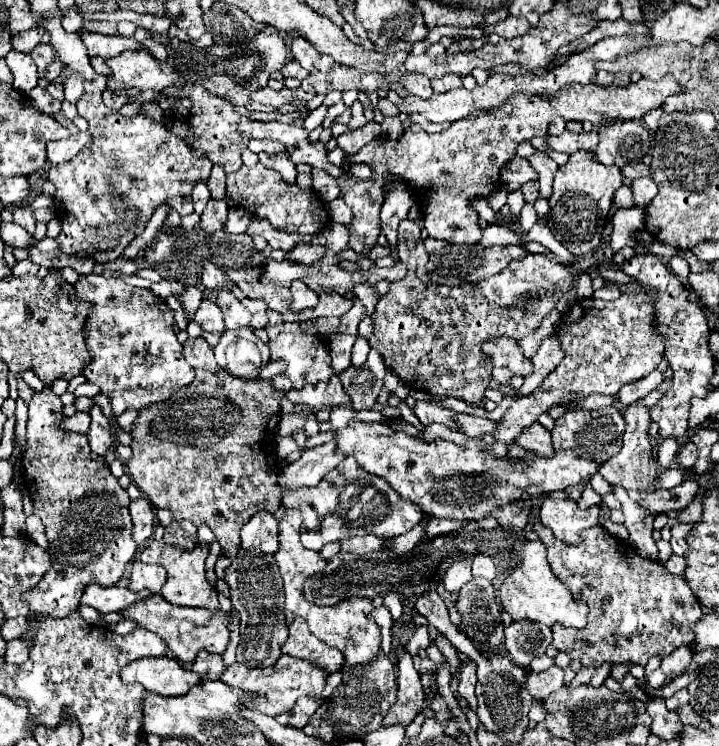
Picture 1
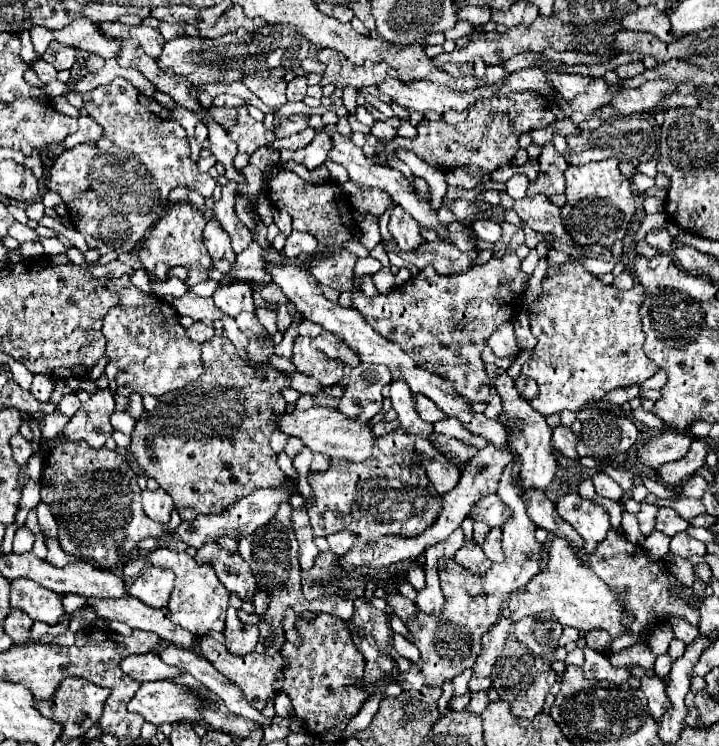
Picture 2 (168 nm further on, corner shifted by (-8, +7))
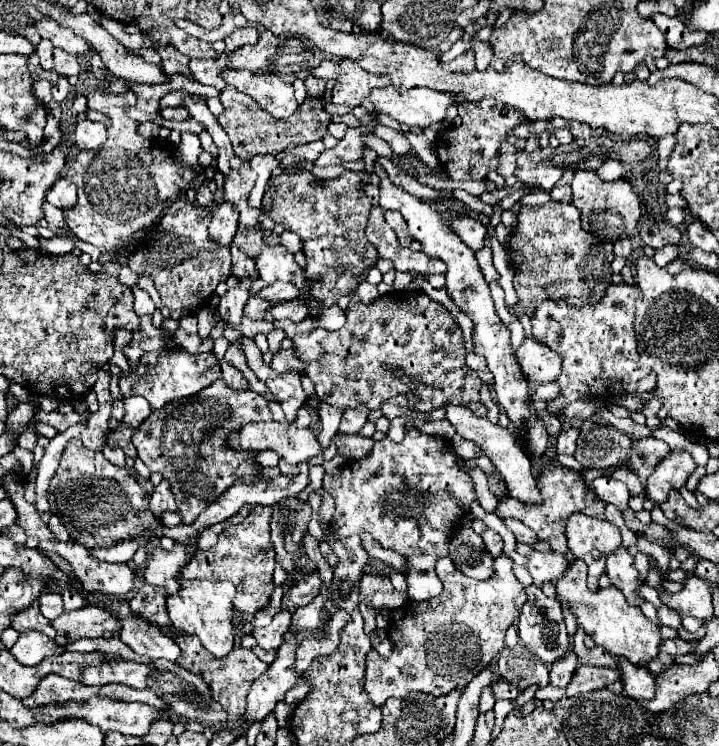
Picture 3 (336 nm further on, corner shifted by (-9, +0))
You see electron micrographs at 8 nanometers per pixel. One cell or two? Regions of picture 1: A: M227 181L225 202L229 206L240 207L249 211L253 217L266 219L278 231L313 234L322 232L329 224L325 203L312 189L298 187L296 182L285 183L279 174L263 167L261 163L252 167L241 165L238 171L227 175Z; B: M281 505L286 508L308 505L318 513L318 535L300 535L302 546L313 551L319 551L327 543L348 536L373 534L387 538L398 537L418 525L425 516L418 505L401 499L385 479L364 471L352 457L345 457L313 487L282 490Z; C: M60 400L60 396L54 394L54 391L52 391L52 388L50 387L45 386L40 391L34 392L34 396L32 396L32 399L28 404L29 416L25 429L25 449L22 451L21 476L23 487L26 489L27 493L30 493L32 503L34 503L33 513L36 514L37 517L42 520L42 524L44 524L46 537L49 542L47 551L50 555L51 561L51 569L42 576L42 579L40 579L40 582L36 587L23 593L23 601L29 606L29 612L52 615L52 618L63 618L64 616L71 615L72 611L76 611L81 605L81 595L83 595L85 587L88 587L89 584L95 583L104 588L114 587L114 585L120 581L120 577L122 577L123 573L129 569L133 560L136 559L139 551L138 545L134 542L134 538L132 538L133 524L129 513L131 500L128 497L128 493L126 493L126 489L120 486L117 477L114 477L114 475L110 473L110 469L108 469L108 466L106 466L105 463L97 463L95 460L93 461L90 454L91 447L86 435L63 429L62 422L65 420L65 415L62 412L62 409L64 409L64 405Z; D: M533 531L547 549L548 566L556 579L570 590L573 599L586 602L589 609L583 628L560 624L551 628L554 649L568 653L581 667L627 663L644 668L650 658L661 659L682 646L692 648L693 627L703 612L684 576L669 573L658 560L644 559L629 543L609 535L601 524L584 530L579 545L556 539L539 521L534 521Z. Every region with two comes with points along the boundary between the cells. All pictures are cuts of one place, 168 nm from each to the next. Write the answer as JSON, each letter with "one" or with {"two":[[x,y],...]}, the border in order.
{"A":"one","B":"one","C":"one","D":"one"}

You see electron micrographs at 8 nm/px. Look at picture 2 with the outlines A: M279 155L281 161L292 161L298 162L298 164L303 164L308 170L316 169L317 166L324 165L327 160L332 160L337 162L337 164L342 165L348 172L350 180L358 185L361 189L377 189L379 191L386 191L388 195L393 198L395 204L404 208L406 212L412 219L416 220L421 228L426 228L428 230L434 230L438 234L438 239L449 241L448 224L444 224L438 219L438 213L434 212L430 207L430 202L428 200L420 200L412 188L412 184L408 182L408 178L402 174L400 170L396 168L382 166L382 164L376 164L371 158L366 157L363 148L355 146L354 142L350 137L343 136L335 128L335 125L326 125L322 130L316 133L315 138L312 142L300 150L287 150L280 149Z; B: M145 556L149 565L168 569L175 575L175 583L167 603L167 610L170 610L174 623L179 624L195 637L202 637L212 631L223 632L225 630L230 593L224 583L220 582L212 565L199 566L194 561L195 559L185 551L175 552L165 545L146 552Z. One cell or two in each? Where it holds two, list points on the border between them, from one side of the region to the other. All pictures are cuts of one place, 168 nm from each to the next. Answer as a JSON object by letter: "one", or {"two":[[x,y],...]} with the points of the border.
{"A":{"two":[[322,129],[331,137],[329,158]]},"B":"one"}

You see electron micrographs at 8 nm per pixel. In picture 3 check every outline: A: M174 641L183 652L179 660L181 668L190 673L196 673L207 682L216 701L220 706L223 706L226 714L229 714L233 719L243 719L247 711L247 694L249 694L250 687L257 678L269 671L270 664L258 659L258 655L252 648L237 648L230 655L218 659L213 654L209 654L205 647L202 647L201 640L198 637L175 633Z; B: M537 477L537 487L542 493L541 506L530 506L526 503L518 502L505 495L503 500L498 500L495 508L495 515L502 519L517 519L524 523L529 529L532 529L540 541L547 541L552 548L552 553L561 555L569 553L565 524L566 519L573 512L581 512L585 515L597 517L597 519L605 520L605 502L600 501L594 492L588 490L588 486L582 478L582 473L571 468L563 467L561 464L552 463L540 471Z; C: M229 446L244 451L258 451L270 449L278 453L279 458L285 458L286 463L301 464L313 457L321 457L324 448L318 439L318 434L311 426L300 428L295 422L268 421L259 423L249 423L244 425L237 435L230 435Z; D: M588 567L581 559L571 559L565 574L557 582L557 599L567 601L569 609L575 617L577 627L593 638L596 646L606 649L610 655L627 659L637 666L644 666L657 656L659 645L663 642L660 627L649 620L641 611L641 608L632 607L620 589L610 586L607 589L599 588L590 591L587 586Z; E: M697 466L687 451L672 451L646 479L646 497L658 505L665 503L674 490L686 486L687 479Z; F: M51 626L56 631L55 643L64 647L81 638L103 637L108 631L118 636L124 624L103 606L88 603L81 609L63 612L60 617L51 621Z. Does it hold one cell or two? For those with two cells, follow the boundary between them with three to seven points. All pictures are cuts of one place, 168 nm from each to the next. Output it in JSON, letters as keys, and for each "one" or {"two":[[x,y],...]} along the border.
{"A":"one","B":"one","C":"one","D":"one","E":"one","F":"one"}

